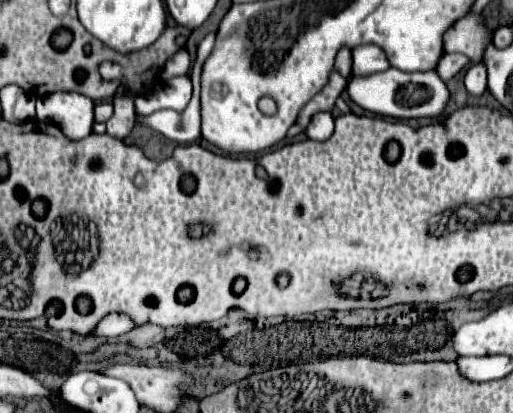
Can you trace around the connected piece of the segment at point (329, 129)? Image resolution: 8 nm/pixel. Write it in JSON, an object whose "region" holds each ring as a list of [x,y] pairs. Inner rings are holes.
{"region":[[[317,113],[307,127],[307,137],[313,141],[325,141],[333,135],[333,129],[335,119],[331,117],[331,113]]]}

